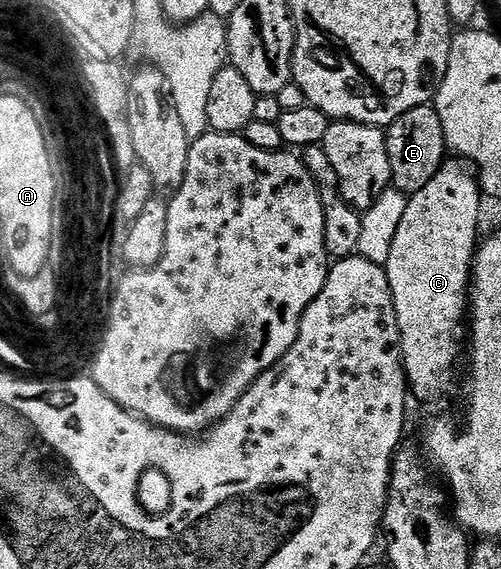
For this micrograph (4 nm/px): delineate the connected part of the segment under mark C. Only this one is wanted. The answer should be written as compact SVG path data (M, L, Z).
M449 156L444 164L422 187L422 191L411 194L408 197L406 215L402 215L402 223L398 223L398 232L394 235L394 244L390 247L390 259L384 264L384 270L390 283L390 295L394 299L394 315L398 319L398 331L400 332L400 357L404 360L404 373L408 376L408 387L413 398L420 401L440 401L452 393L456 385L456 368L460 365L460 344L466 341L466 314L470 309L470 286L472 284L472 266L476 259L478 238L480 233L480 201L482 202L482 190L475 169L462 157Z

